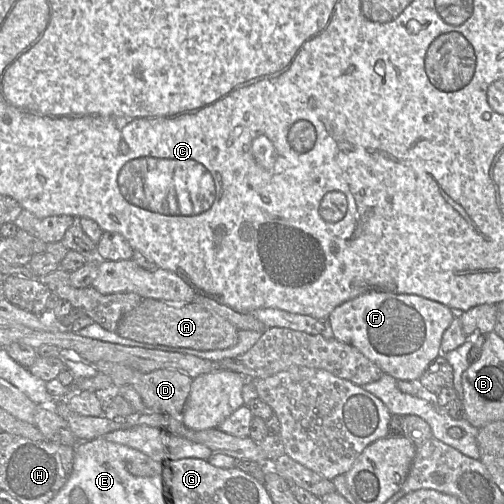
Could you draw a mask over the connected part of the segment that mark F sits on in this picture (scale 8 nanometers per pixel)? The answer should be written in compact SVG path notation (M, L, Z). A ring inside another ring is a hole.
M368 292L337 306L328 320L334 338L357 348L384 373L397 381L418 381L428 365L441 354L441 341L457 312L446 305L415 294Z

